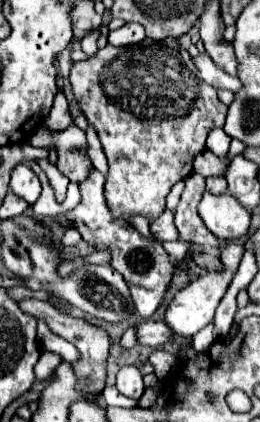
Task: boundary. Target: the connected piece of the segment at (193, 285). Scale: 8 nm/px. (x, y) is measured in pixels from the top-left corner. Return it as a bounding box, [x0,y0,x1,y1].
[164,243,244,337]

